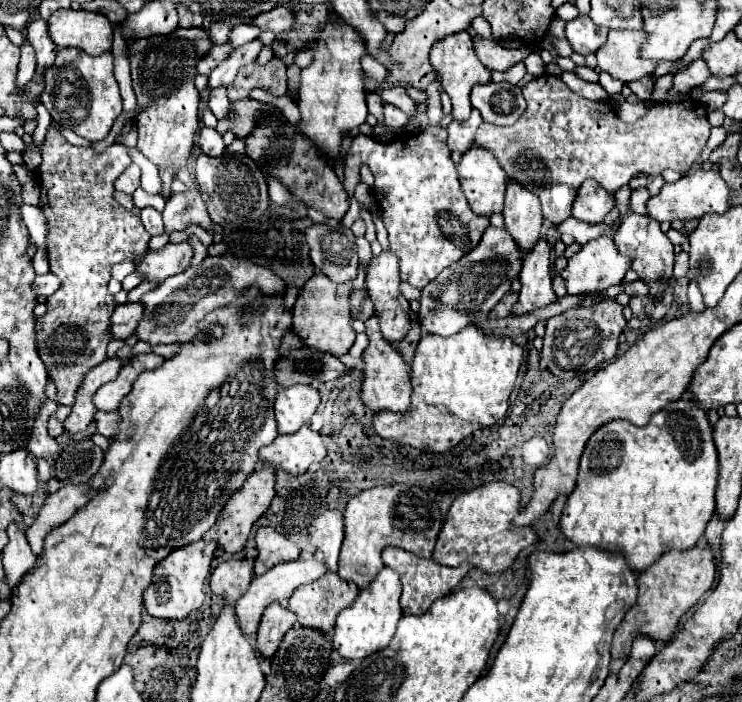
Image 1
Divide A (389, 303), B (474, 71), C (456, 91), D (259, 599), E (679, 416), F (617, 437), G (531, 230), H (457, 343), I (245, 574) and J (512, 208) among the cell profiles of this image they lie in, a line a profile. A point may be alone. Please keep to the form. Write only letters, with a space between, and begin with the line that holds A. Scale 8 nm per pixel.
A
B C
D
E F
G J
H
I

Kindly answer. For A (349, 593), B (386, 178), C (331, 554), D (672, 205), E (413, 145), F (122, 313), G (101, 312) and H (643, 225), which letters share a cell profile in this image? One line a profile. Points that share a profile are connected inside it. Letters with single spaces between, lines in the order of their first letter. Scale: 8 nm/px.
A
B E
C
D
F
G
H

